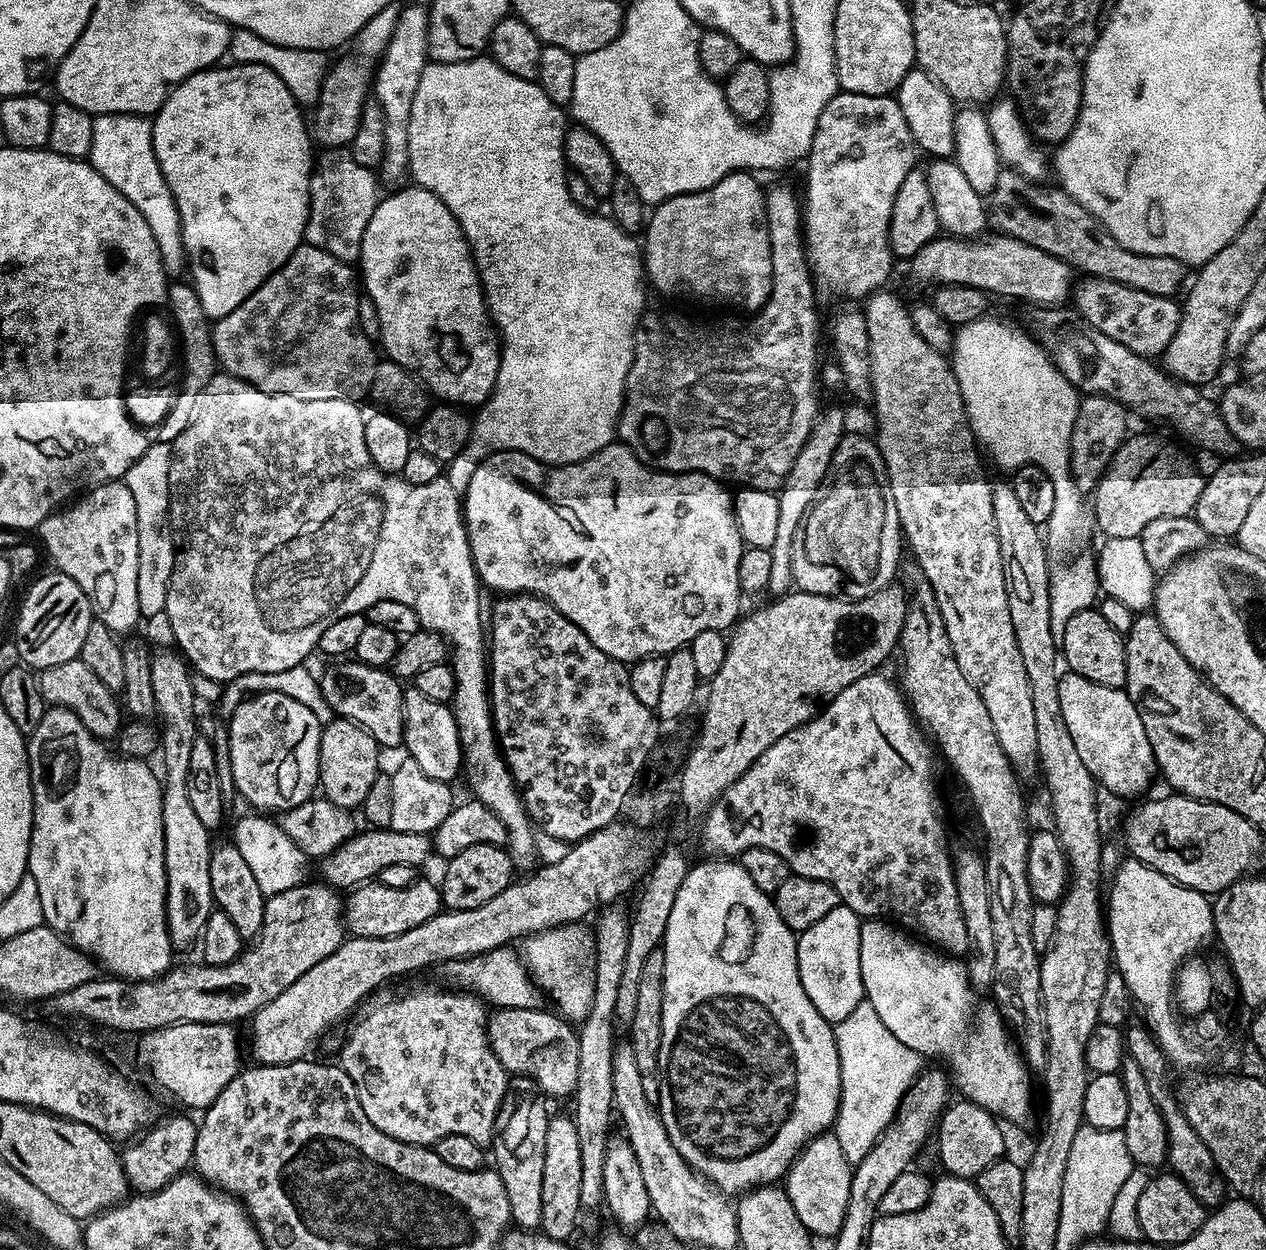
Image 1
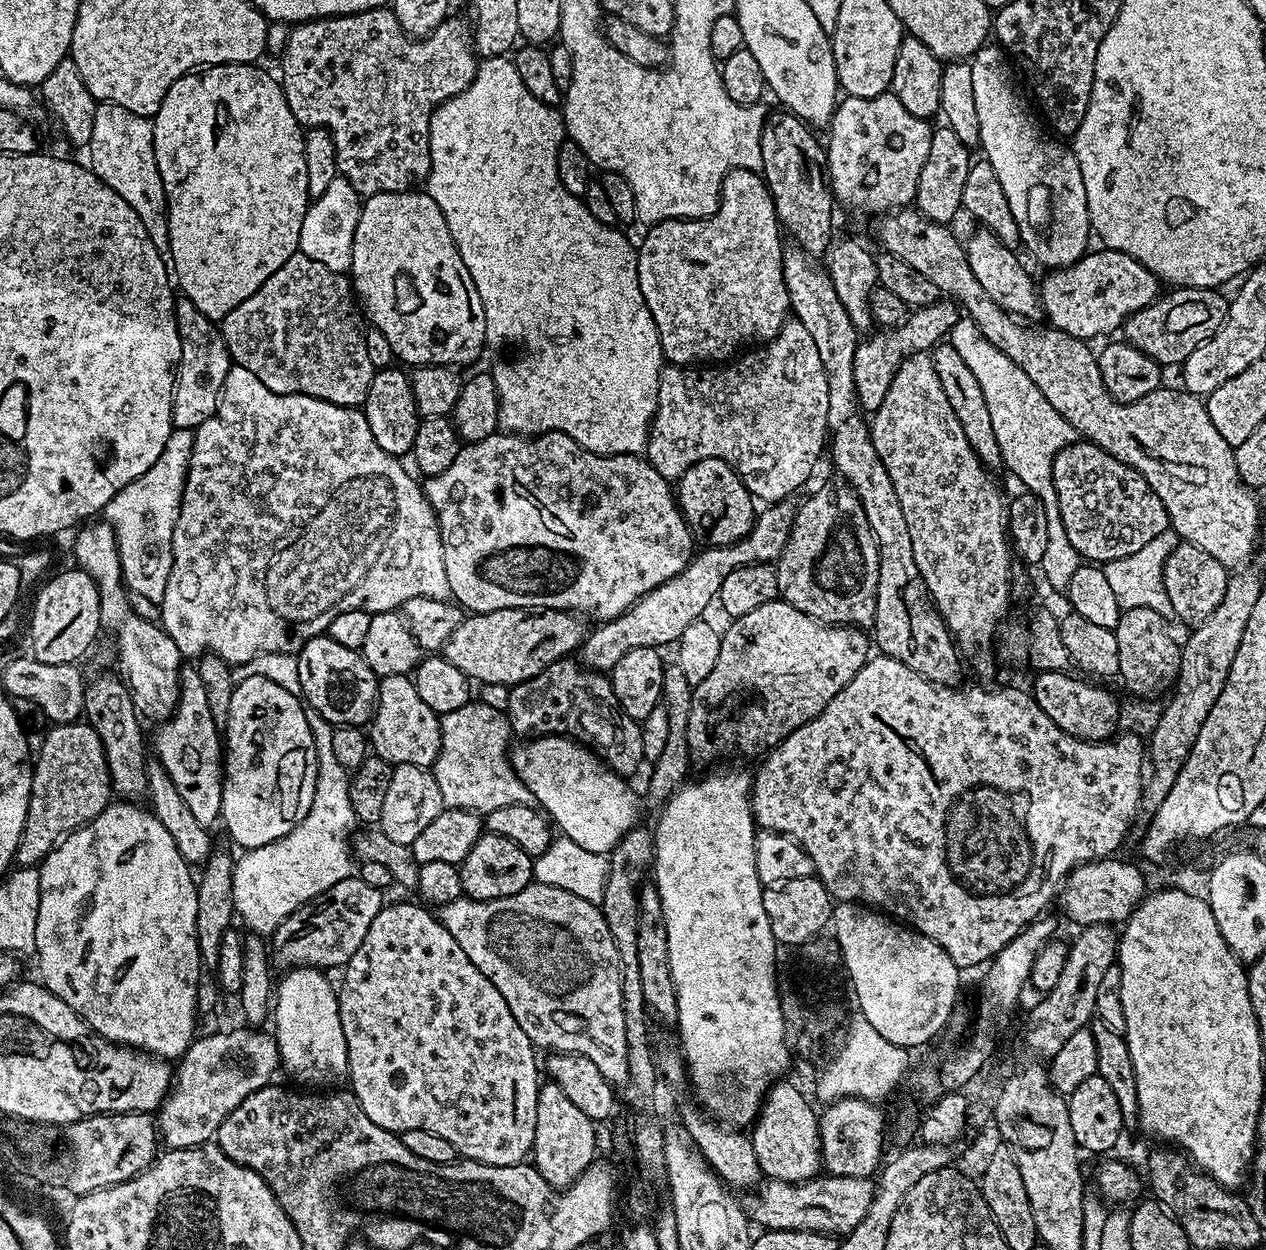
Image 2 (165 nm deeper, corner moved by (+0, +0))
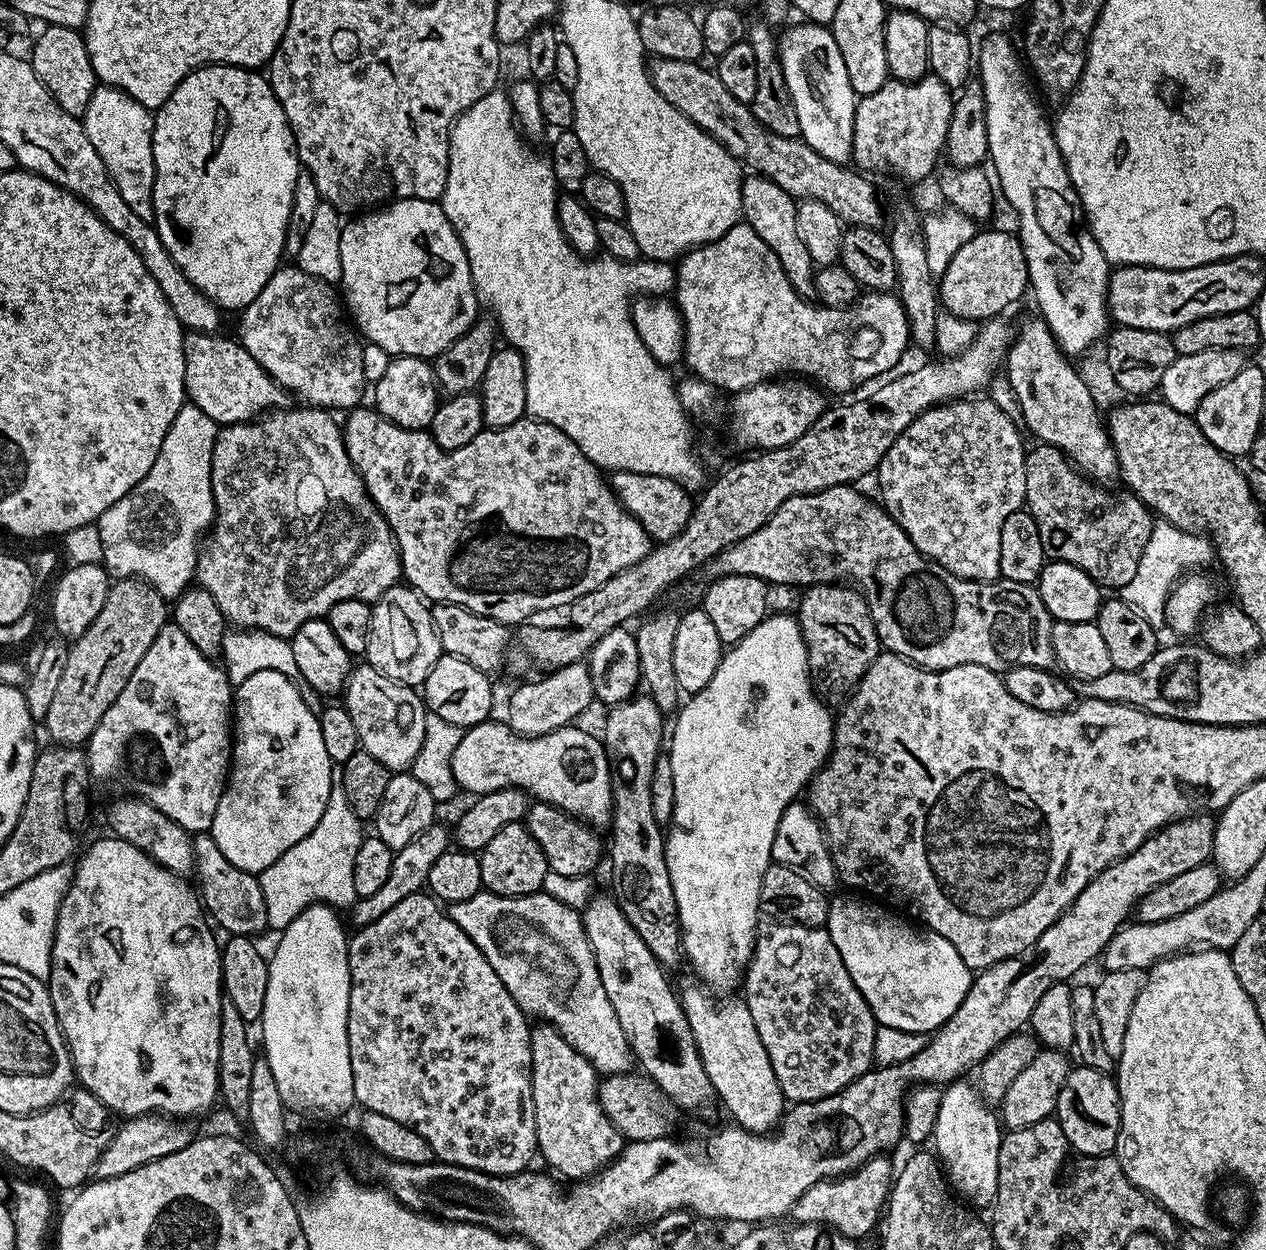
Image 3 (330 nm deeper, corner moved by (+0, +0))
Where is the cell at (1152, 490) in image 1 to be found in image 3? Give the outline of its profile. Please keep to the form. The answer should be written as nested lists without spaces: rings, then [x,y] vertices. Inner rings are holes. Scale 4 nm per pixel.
[[[1037,443],[1035,447],[1024,458],[1024,502],[1026,511],[1038,522],[1045,557],[1078,566],[1105,589],[1124,588],[1138,571],[1142,550],[1150,542],[1154,516],[1148,505],[1128,490],[1117,496],[1103,492],[1099,483],[1089,480],[1054,446]]]

